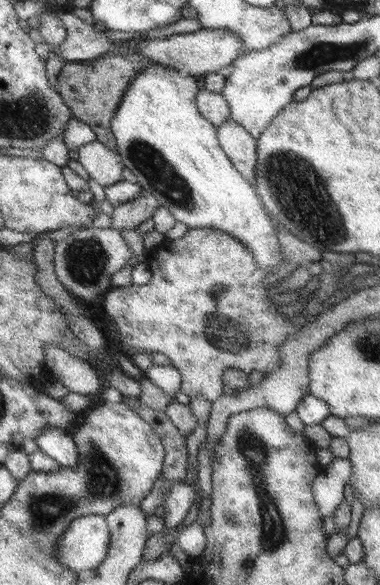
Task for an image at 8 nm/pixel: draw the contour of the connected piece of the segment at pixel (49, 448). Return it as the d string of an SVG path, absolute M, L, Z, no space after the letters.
M46 428L35 438L41 451L54 458L60 466L75 468L79 462L79 451L70 430Z

